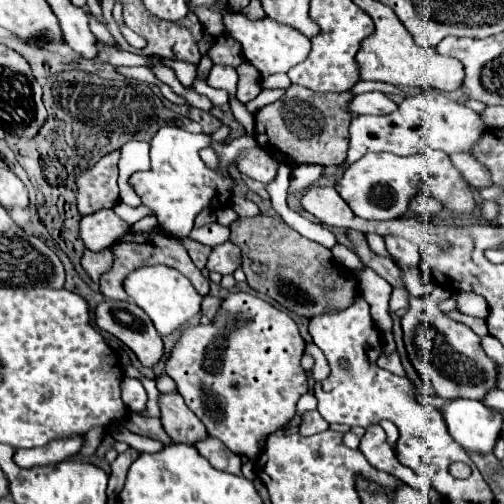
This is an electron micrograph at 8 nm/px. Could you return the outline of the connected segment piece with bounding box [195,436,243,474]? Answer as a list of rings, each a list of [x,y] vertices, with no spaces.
[[[209,436],[205,440],[199,440],[195,448],[203,458],[211,462],[213,468],[225,470],[229,474],[241,474],[241,464],[243,464],[241,456],[235,456],[233,452],[229,452],[229,448],[221,440]]]

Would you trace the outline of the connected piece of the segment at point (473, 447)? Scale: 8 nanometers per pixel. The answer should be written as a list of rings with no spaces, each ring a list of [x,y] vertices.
[[[455,398],[443,406],[449,434],[467,452],[493,452],[501,434],[501,414],[487,408],[481,400]]]

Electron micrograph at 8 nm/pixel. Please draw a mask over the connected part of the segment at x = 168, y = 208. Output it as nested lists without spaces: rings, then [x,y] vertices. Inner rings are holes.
[[[163,126],[151,140],[153,170],[149,170],[147,174],[137,174],[137,176],[133,176],[133,180],[129,180],[129,182],[133,182],[133,188],[141,196],[143,204],[149,206],[157,214],[159,226],[177,238],[189,236],[195,216],[203,208],[207,208],[215,196],[219,196],[219,200],[223,200],[223,206],[225,206],[229,202],[229,196],[233,194],[233,186],[235,186],[233,178],[221,176],[219,172],[209,170],[201,162],[199,150],[205,146],[215,148],[215,152],[221,160],[221,170],[227,172],[227,166],[235,164],[237,154],[245,148],[257,146],[257,142],[251,136],[241,136],[229,144],[221,144],[221,142],[215,144],[211,140],[211,136],[207,136],[207,134],[191,134],[177,126]]]

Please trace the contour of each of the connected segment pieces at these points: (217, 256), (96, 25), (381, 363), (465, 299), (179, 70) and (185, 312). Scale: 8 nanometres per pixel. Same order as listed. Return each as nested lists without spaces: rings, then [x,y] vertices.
[[[223,242],[217,244],[207,262],[209,272],[219,272],[219,274],[233,274],[241,266],[241,250],[233,242]]]
[[[87,12],[87,17],[89,18],[90,29],[99,41],[102,41],[109,46],[117,45],[103,23],[99,22],[93,15],[89,14],[89,12]]]
[[[395,352],[395,354],[389,354],[389,356],[379,356],[375,364],[377,364],[379,368],[389,370],[389,372],[395,374],[395,376],[405,376],[405,370],[403,370],[403,366],[401,366],[401,360],[399,360],[397,352]]]
[[[457,292],[455,294],[457,298],[457,308],[459,312],[467,314],[467,316],[475,316],[475,318],[481,318],[481,320],[487,320],[489,316],[489,306],[487,306],[487,300],[479,294],[469,294],[469,292]]]
[[[161,58],[161,60],[163,60],[163,66],[169,66],[169,68],[175,72],[177,80],[179,80],[179,82],[181,82],[185,88],[193,90],[195,72],[197,72],[197,66],[195,66],[195,64],[181,62],[181,60],[169,60],[169,58]]]
[[[141,266],[125,278],[123,288],[129,298],[147,312],[161,336],[171,334],[201,310],[203,296],[197,296],[193,284],[179,270],[173,270],[169,266]]]

